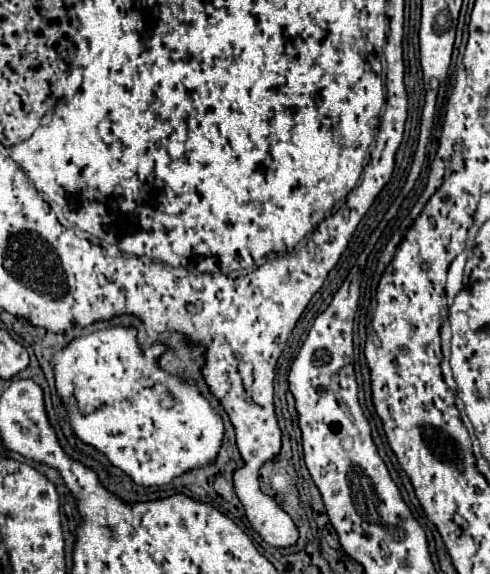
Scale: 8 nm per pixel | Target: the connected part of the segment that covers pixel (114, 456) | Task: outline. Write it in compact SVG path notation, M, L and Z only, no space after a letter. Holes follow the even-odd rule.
M107 327L91 335L73 339L51 359L55 369L55 385L69 413L71 427L81 441L105 453L109 461L131 475L135 483L145 487L167 485L173 477L183 475L193 467L203 467L215 461L223 439L223 419L211 409L209 401L199 395L193 383L183 383L157 367L157 357L165 351L163 345L155 343L153 347L143 351L139 349L135 335L135 329ZM165 391L171 391L173 395L175 403L171 409L161 407L161 395Z

